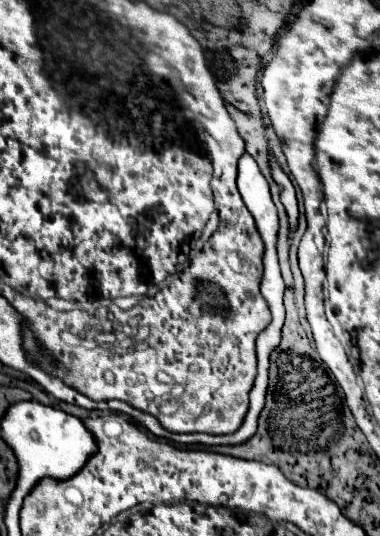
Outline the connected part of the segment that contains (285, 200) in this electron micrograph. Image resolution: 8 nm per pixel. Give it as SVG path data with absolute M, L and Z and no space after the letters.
M270 156L270 170L272 170L272 178L280 188L280 202L286 208L288 214L288 236L292 236L298 228L298 202L296 202L296 192L294 186L290 182L290 178L284 174L284 170L278 166L278 162Z

